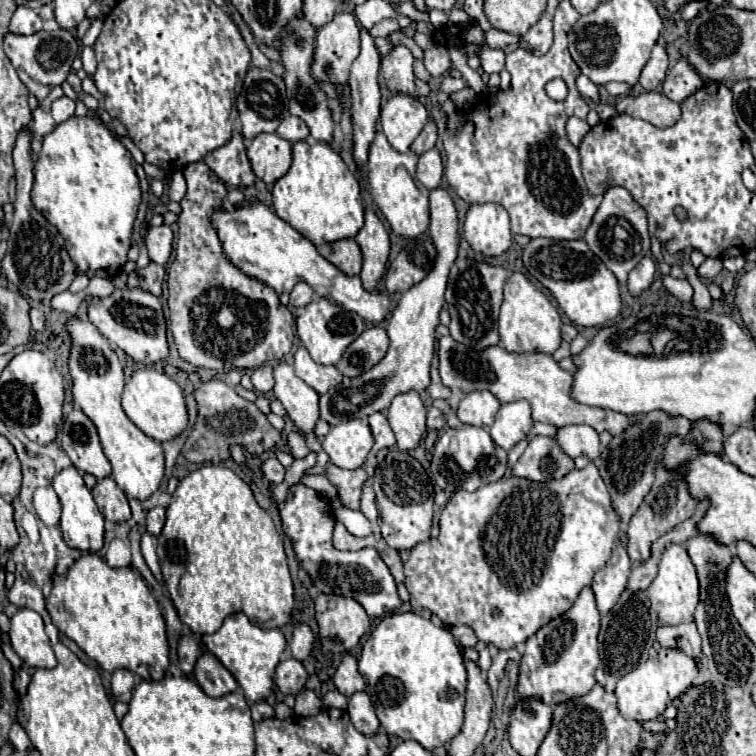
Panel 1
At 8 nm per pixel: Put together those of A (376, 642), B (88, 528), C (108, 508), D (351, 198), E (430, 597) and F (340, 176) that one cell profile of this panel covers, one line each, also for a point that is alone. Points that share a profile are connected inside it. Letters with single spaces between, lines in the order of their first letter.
A
B
C
D F
E

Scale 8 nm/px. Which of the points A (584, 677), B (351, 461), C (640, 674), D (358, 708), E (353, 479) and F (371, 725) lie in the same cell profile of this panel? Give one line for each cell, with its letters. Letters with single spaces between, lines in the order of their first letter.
A
B
C
D F
E

